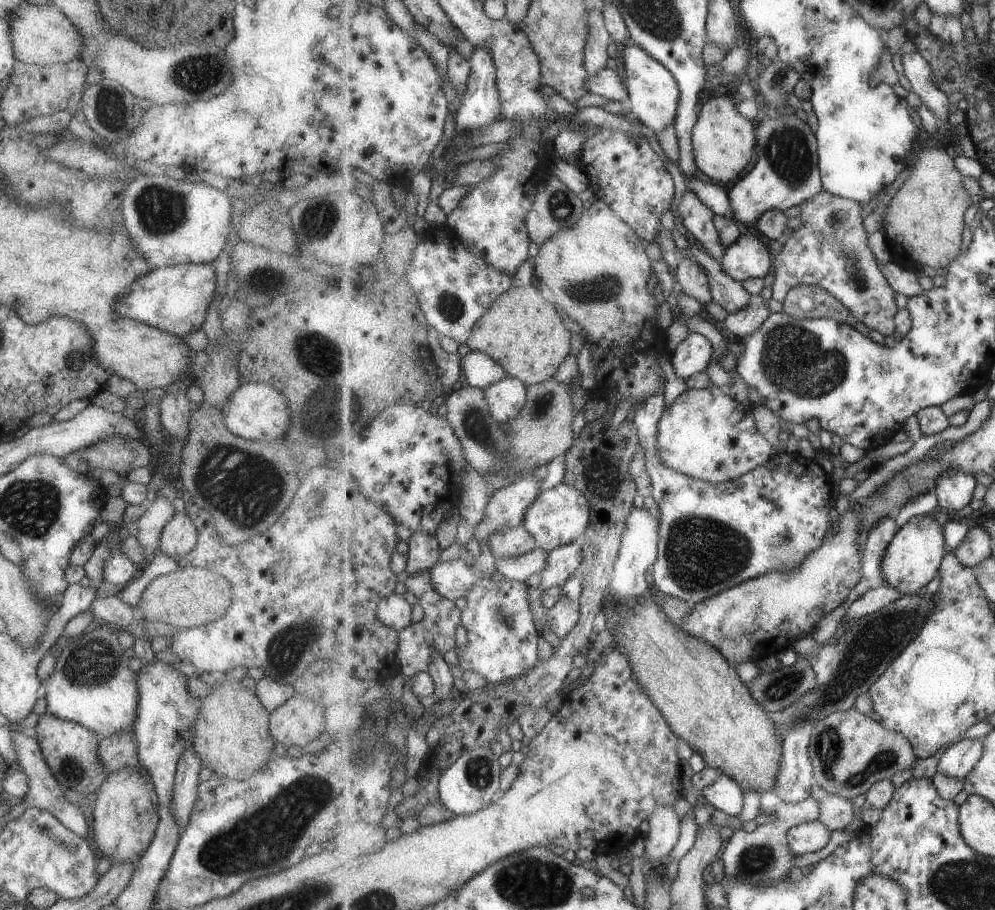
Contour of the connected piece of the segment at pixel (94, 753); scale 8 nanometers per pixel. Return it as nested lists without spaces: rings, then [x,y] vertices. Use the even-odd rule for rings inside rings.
[[[50,712],[40,715],[33,733],[52,774],[62,786],[87,795],[98,792],[109,776],[98,754],[100,736],[80,723],[60,718]]]

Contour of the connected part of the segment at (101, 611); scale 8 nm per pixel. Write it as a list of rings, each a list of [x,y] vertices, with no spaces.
[[[117,595],[96,598],[91,602],[92,613],[98,621],[112,623],[114,626],[128,628],[137,620],[137,611]]]

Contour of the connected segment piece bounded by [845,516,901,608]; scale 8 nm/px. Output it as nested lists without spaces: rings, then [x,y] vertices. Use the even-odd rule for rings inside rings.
[[[895,516],[882,519],[876,526],[871,528],[865,548],[865,556],[863,557],[863,579],[845,602],[848,608],[869,590],[888,584],[884,574],[885,554],[900,529]]]

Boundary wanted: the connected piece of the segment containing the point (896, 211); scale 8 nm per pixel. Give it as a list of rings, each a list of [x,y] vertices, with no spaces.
[[[928,143],[917,158],[916,166],[902,188],[886,206],[883,230],[914,262],[936,270],[950,267],[963,253],[962,238],[966,230],[968,208],[978,205],[979,199],[968,192],[964,175],[956,159],[949,153],[949,146]]]

